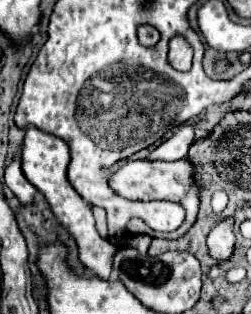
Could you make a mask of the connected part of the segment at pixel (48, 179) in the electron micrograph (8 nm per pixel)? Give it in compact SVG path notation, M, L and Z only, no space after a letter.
M29 127L25 133L25 141L23 141L21 161L23 161L23 173L29 179L29 183L33 183L47 197L55 217L77 239L80 261L85 263L85 267L96 275L107 280L112 271L113 255L120 244L115 240L111 243L107 239L99 237L99 233L95 229L95 219L93 219L91 207L81 199L81 195L75 193L73 185L69 183L67 178L67 167L70 162L68 144L59 137L49 135L37 127Z

